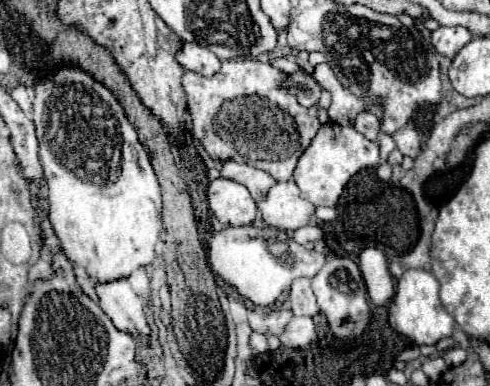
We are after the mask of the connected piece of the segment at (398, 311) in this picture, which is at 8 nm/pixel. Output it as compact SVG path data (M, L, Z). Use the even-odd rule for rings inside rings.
M405 269L403 277L397 281L397 295L393 297L389 307L389 325L417 345L435 345L439 339L453 333L455 319L441 305L439 281L431 271Z

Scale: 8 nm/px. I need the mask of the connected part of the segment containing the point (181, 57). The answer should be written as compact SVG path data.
M183 41L181 49L177 51L177 61L181 63L183 69L195 71L205 77L215 75L221 67L221 61L215 53L211 53L209 49L201 47L197 43L187 43L187 41Z

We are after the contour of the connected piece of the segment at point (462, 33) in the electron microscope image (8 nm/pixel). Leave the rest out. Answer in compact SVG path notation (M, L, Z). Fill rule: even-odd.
M439 27L431 33L431 43L439 55L453 59L467 43L471 41L471 33L461 27Z

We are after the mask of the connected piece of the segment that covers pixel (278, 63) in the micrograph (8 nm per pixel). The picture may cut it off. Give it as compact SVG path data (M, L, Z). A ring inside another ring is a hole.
M292 58L274 59L271 65L289 74L295 71L304 71Z

